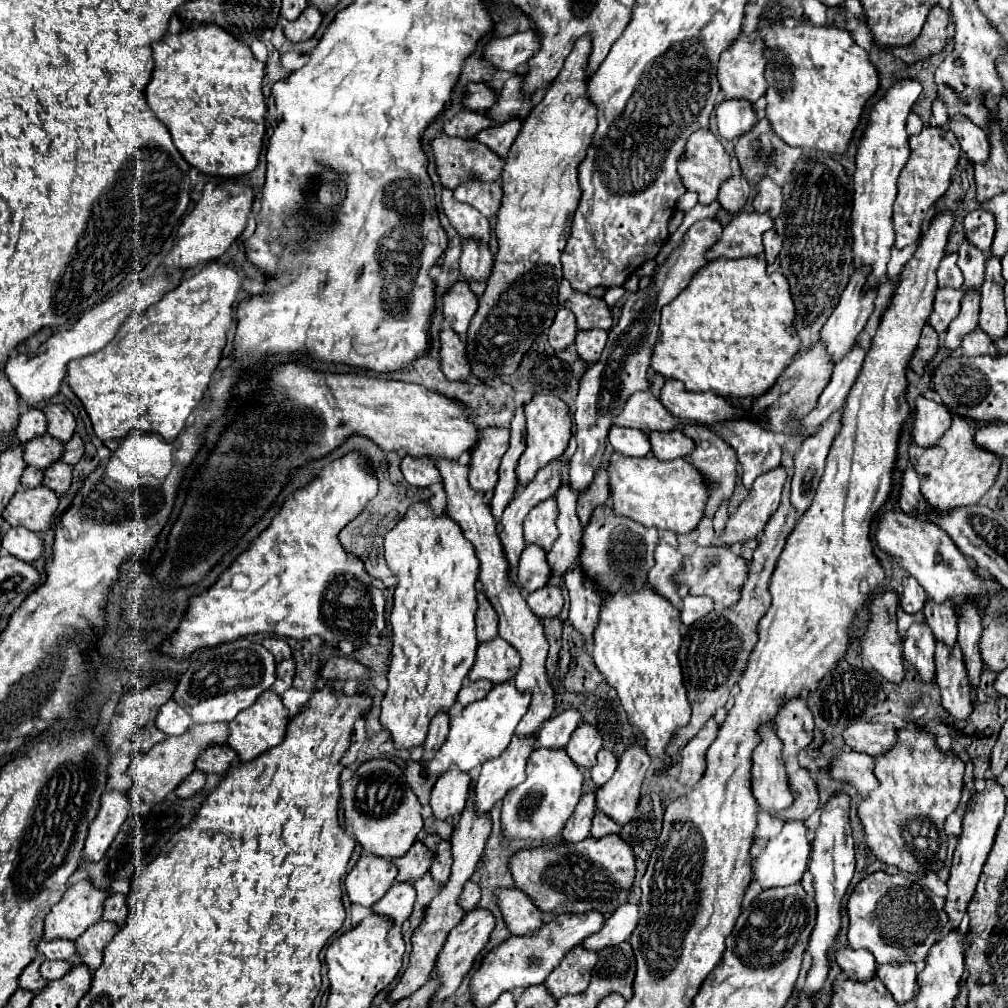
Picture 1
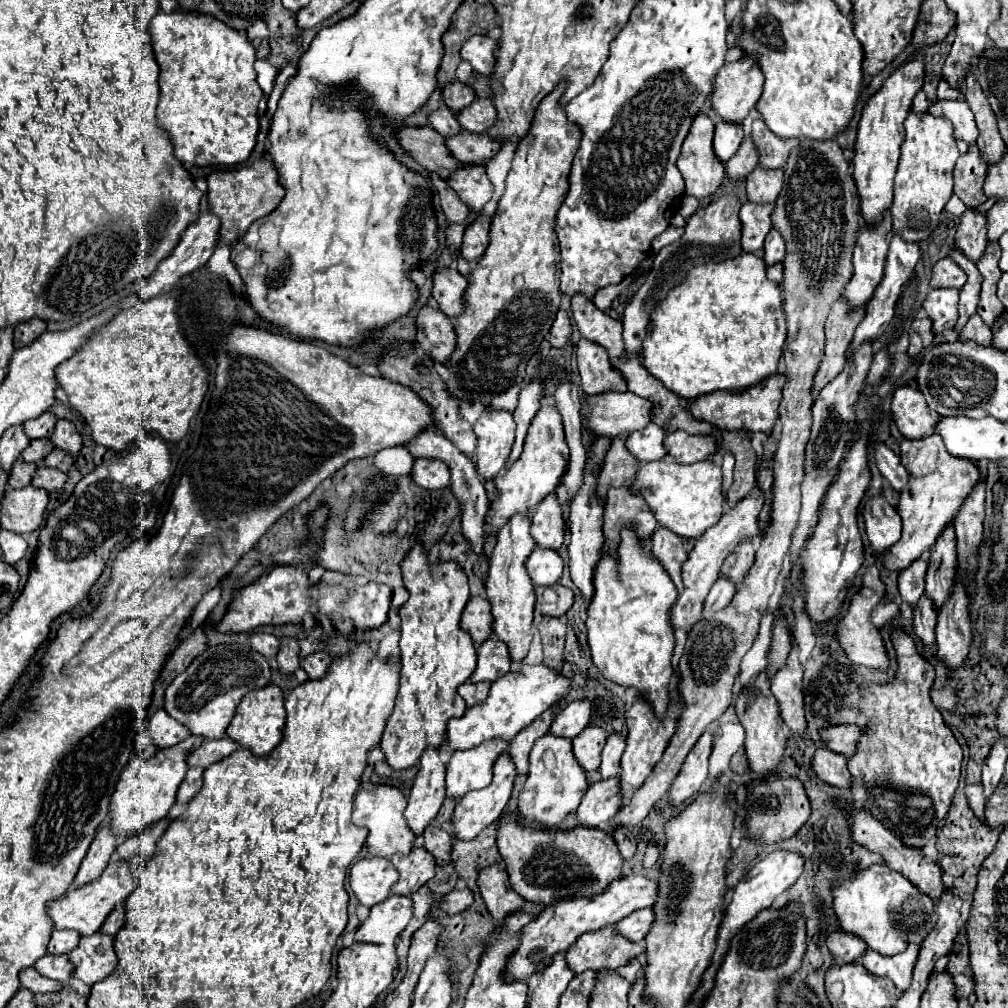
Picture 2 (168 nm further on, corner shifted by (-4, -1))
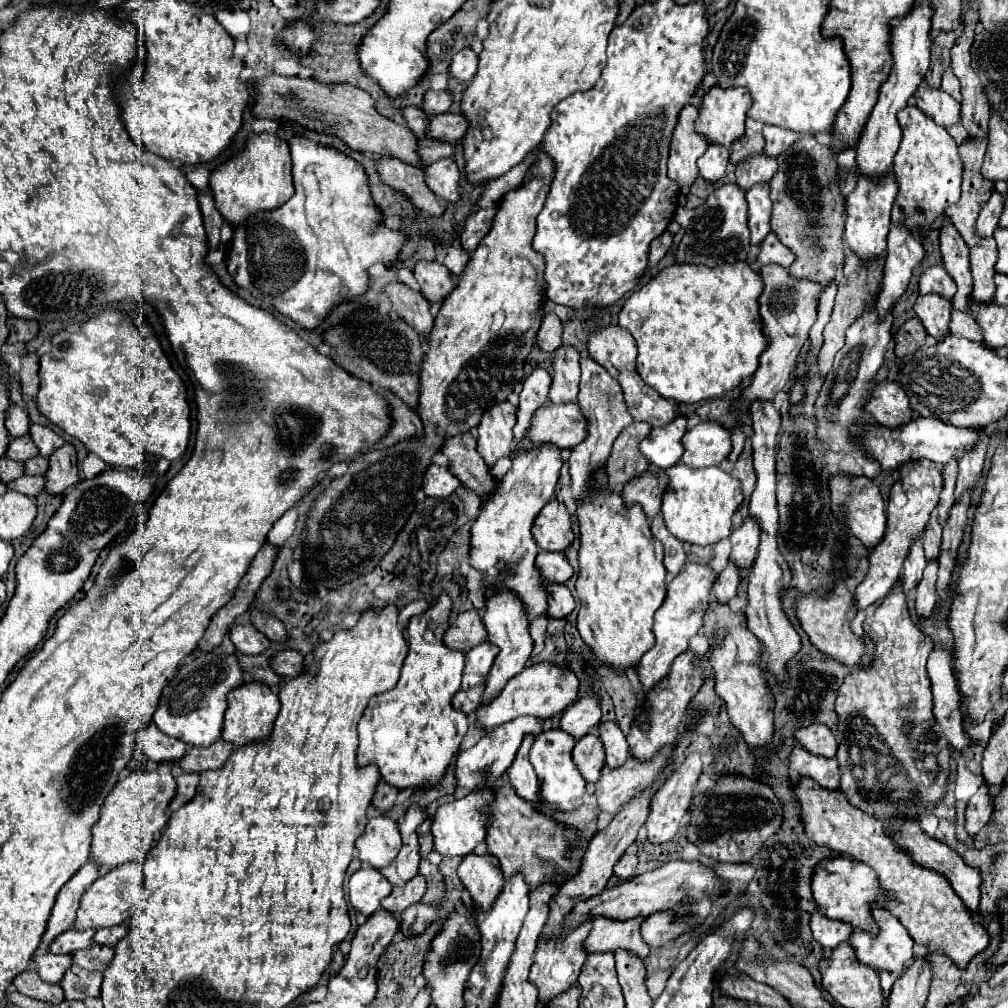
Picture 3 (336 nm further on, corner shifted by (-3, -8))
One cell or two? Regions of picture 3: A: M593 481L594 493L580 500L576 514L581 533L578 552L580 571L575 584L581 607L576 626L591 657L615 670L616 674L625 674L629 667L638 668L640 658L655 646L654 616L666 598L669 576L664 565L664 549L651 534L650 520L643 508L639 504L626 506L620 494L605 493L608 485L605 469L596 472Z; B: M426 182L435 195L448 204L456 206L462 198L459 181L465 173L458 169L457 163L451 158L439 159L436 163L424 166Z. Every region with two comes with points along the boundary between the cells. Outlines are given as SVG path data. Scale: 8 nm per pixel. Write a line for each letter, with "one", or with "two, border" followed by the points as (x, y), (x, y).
A: one
B: one

